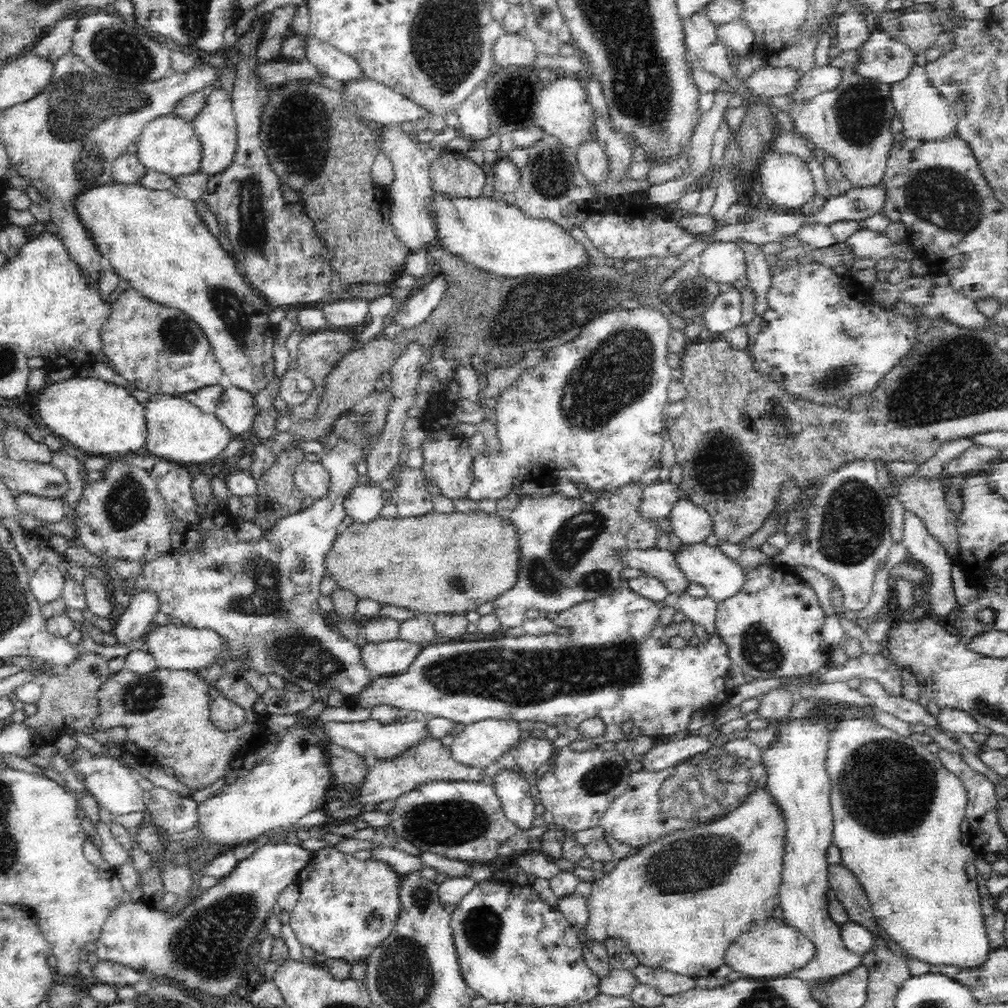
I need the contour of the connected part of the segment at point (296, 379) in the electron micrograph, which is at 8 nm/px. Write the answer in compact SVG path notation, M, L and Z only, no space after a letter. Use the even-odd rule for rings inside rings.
M297 368L288 369L281 376L278 396L290 408L302 406L310 398L310 395L314 393L314 380L304 376Z

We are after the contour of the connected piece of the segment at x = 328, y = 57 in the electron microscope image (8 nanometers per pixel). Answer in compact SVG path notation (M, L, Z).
M311 35L302 37L306 39L306 58L330 78L344 84L360 82L367 78L364 68L353 56L348 56Z

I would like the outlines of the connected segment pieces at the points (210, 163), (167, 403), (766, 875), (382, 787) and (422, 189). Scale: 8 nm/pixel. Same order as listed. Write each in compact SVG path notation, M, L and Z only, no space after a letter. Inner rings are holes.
M220 86L212 90L206 98L204 110L198 114L196 120L193 121L193 125L198 135L200 135L202 143L204 143L201 172L208 178L222 175L234 164L238 150L238 127L231 105L230 94Z
M154 395L144 405L148 438L146 449L150 453L186 464L202 464L218 458L235 436L222 424L214 414L200 412L190 401L178 396Z
M755 788L750 796L742 801L732 812L727 812L720 820L715 820L712 824L702 824L693 826L686 830L678 830L670 836L654 840L652 844L638 848L638 852L630 854L616 861L616 866L611 871L604 874L598 880L592 882L592 890L587 899L587 907L590 913L588 925L584 928L586 936L590 940L603 942L608 937L619 938L626 941L627 947L636 956L640 965L645 965L653 969L663 969L674 974L690 976L693 979L702 976L713 976L715 970L724 964L723 956L726 948L737 937L750 928L754 920L770 917L770 913L780 903L780 884L782 872L784 871L784 856L786 853L787 836L786 816L782 813L782 808L778 805L775 797L770 794L767 788Z
M430 738L424 744L410 748L402 756L394 760L370 760L368 774L364 787L359 794L359 800L369 807L376 804L396 801L406 792L411 792L422 784L430 782L471 782L484 783L486 772L480 768L471 768L463 764L458 764L450 754L450 749L446 748L440 740Z
M382 126L380 150L386 152L393 165L394 180L388 190L388 201L391 208L391 223L397 238L406 244L411 252L422 246L438 241L438 224L434 219L435 191L429 176L430 164L436 155L445 152L444 146L436 146L426 150L416 148L415 140L409 137L400 127Z

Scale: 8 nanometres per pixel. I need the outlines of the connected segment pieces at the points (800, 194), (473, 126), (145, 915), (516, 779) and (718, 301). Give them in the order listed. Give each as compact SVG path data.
M766 150L765 162L760 165L758 176L760 184L764 188L764 195L770 205L778 205L786 208L797 208L807 204L817 195L814 188L814 174L811 173L809 164L802 157L791 154L776 154L774 151Z
M486 83L476 88L456 111L459 116L458 134L473 142L482 142L490 132L490 104L486 98Z
M268 842L249 858L240 860L238 868L230 876L196 896L177 914L150 908L140 900L124 900L112 911L105 922L102 935L95 944L99 960L134 967L150 973L152 978L162 977L180 982L190 993L202 992L221 998L236 990L244 974L248 952L256 936L265 933L268 916L282 890L296 881L298 874L313 860L314 852L298 843Z
M499 770L494 777L495 794L501 799L505 815L521 832L534 828L534 818L539 810L534 787L517 770Z
M726 288L703 313L704 326L713 333L723 334L740 326L742 318L742 294L740 288Z

